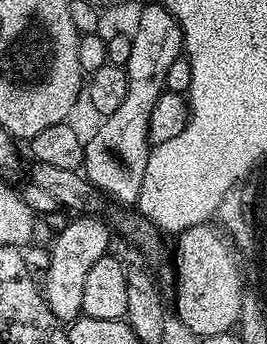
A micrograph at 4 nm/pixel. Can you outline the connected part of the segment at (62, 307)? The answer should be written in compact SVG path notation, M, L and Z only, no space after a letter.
M100 216L73 217L66 224L66 228L54 234L50 243L52 251L48 254L48 267L44 270L44 278L42 274L42 293L46 304L50 308L50 312L54 312L56 319L65 324L73 323L83 315L82 291L84 285L86 285L86 275L90 273L90 268L94 268L94 264L98 264L98 260L102 260L109 253L108 241L111 240L113 231L110 229L110 226L110 231L108 231L107 224L102 219L96 217Z

